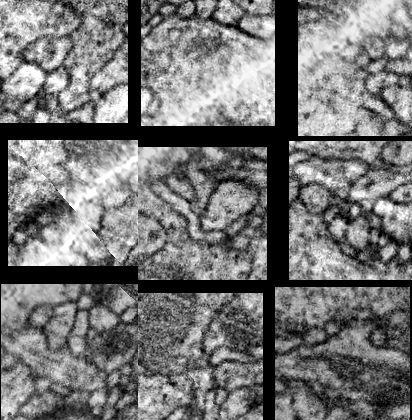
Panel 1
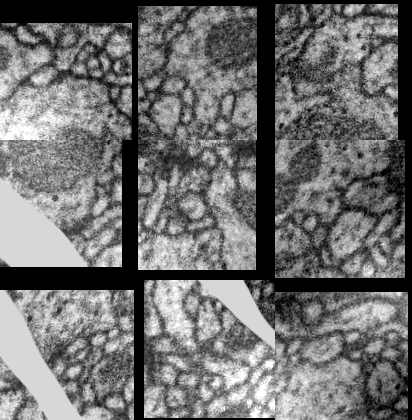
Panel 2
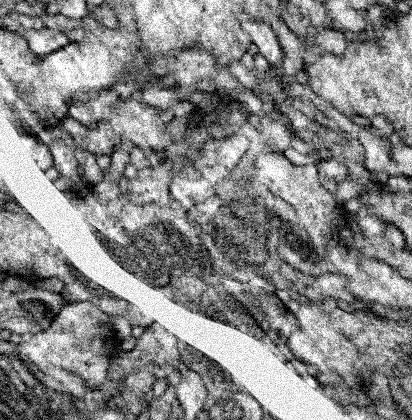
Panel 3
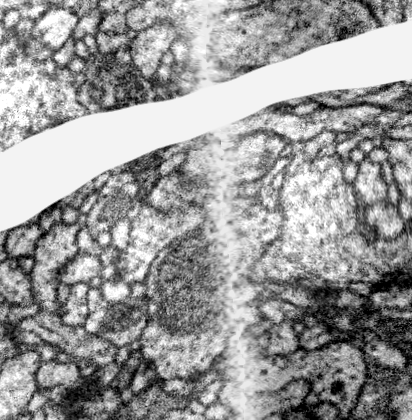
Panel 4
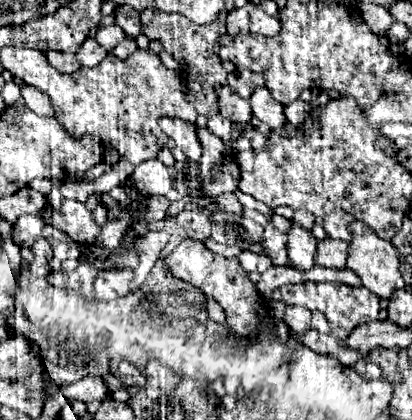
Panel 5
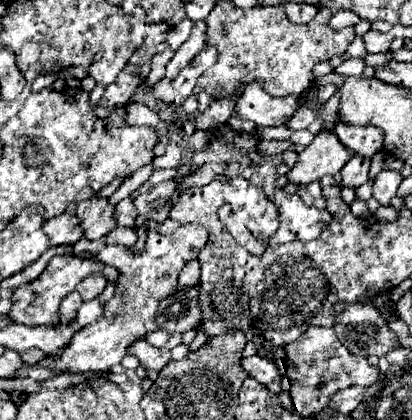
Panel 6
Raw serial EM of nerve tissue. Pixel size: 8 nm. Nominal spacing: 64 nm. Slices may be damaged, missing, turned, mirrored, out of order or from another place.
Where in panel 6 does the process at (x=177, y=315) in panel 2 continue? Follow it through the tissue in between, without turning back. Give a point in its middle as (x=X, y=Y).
(x=95, y=216)

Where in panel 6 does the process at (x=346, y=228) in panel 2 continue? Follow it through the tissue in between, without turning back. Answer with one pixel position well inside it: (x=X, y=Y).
(x=118, y=93)

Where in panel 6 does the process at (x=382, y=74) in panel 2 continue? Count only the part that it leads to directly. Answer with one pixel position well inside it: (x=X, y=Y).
(x=327, y=156)

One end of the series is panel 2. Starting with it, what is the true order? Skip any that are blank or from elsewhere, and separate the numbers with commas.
2, 4, 1, 5, 3, 6

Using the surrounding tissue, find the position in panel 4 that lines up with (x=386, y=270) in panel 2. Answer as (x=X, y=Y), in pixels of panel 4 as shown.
(x=91, y=67)

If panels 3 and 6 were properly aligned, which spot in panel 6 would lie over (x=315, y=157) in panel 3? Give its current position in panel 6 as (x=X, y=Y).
(x=147, y=227)

